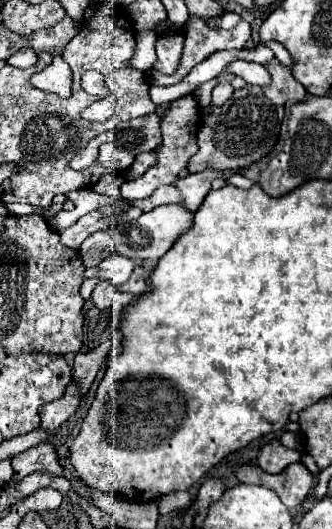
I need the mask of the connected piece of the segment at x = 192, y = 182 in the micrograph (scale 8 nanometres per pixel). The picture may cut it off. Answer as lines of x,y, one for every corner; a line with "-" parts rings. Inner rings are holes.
241,169
237,171
227,171
227,173
211,173
211,171
203,171
203,173
195,173
195,175
187,175
185,179
177,179
177,187
181,189
185,201
183,205
189,209
189,211
197,211
199,205
203,203
203,199
207,197
209,193
209,187
211,187
211,181
213,179
229,179
233,173
239,173
241,175

